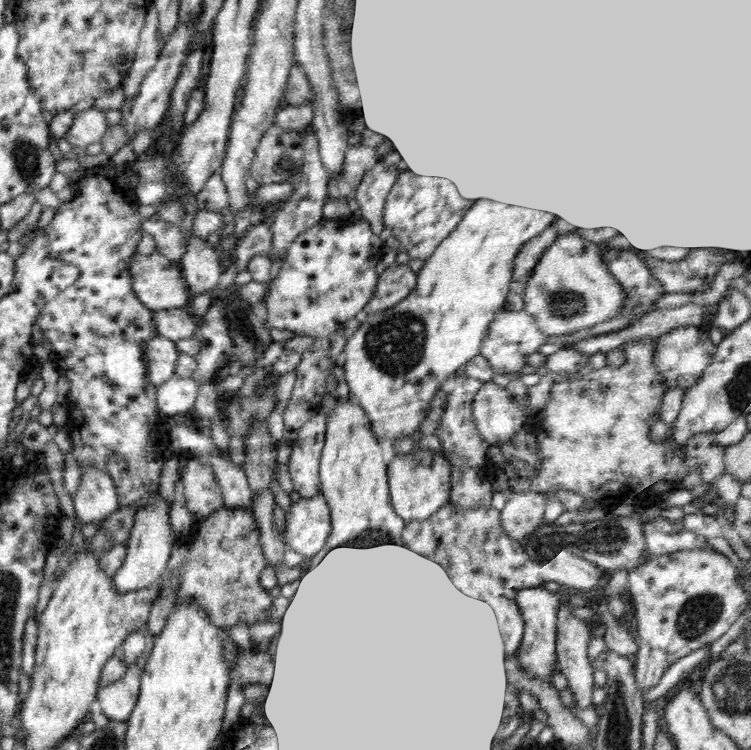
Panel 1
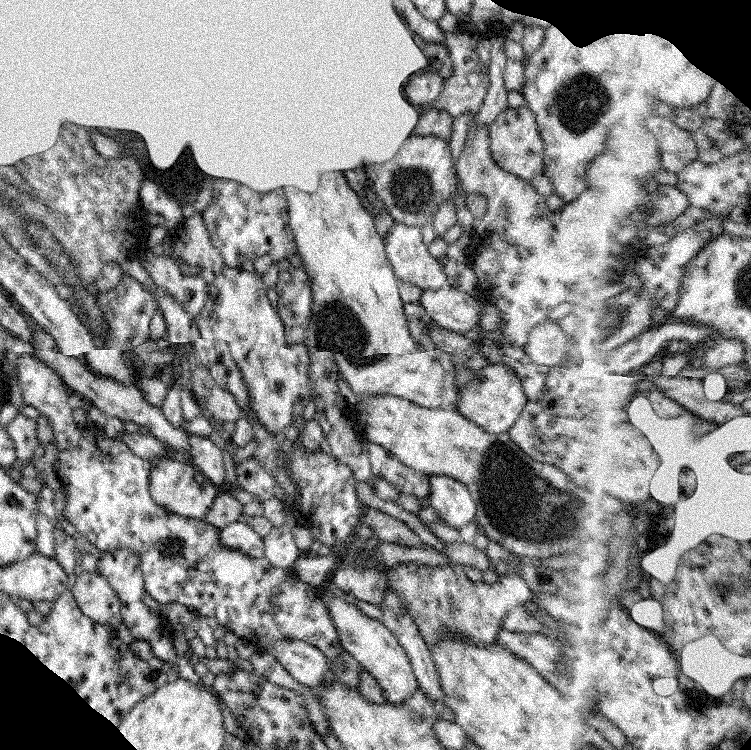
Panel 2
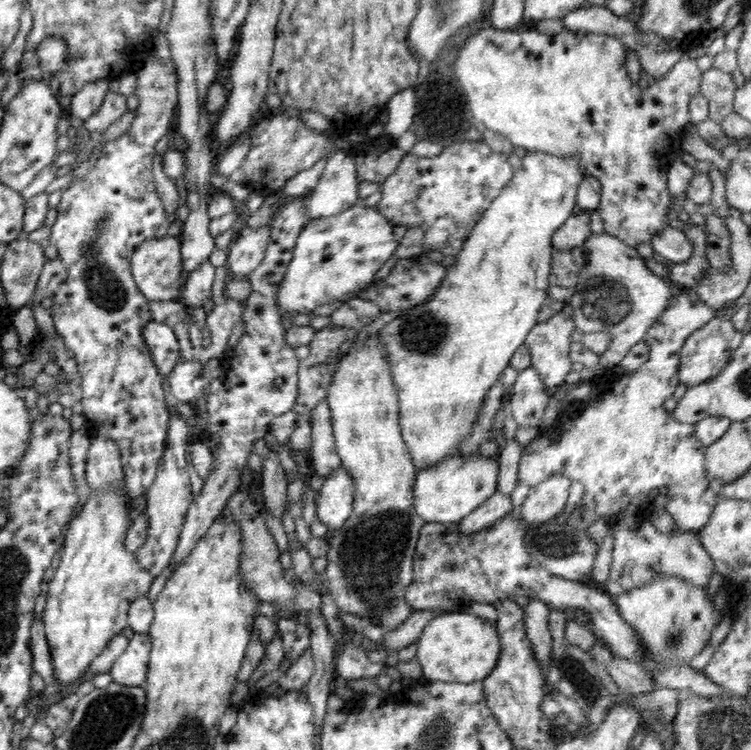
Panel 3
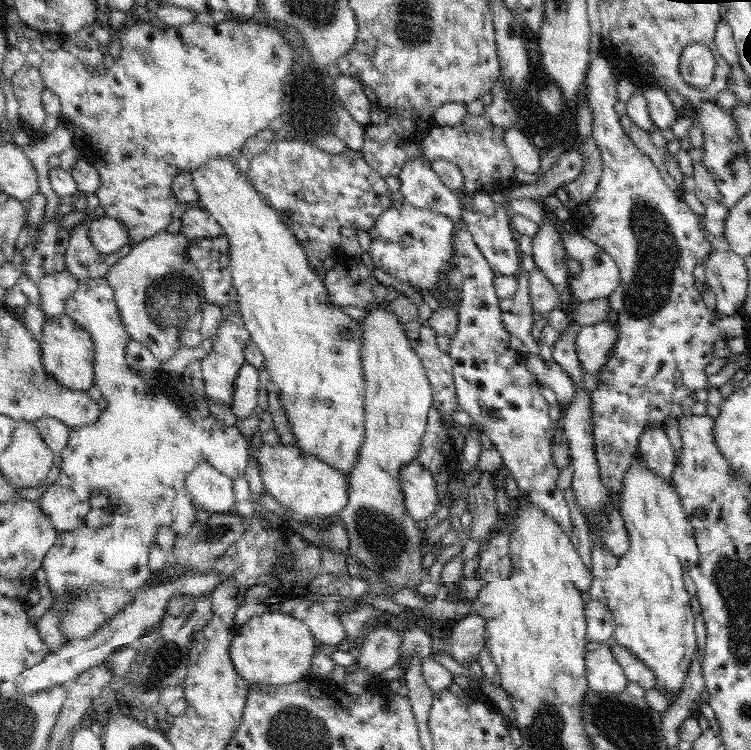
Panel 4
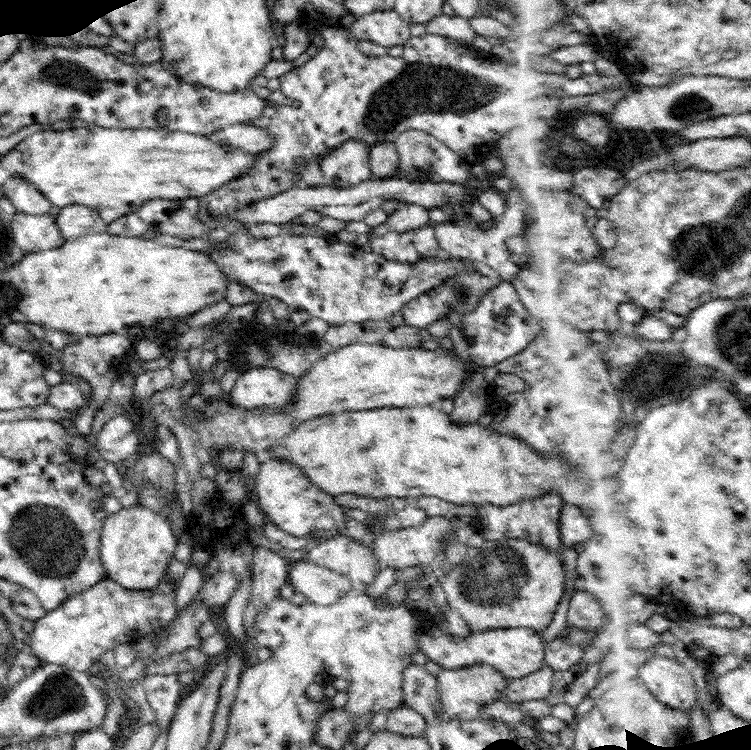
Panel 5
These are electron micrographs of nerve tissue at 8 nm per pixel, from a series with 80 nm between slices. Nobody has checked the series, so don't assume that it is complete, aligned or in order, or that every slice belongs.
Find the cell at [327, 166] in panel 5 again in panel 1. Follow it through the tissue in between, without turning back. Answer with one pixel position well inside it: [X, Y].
[161, 351]

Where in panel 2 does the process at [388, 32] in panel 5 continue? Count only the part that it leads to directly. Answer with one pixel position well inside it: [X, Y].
[96, 597]

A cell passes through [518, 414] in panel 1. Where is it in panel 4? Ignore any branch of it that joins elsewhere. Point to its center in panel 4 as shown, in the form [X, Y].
[244, 402]

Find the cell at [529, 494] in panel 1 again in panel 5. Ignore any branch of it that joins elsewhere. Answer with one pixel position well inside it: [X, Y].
[321, 587]

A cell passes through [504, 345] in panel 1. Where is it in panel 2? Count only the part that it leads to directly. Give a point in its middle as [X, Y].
[409, 260]

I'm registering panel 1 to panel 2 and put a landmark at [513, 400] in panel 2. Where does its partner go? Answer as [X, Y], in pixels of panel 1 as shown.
[438, 503]

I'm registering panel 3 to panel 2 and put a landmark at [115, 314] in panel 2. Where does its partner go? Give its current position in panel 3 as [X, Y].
[279, 140]

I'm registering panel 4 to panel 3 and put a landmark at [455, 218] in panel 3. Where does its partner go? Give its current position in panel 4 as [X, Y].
[312, 218]

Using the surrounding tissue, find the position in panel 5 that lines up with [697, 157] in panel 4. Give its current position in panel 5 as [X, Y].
[505, 26]

